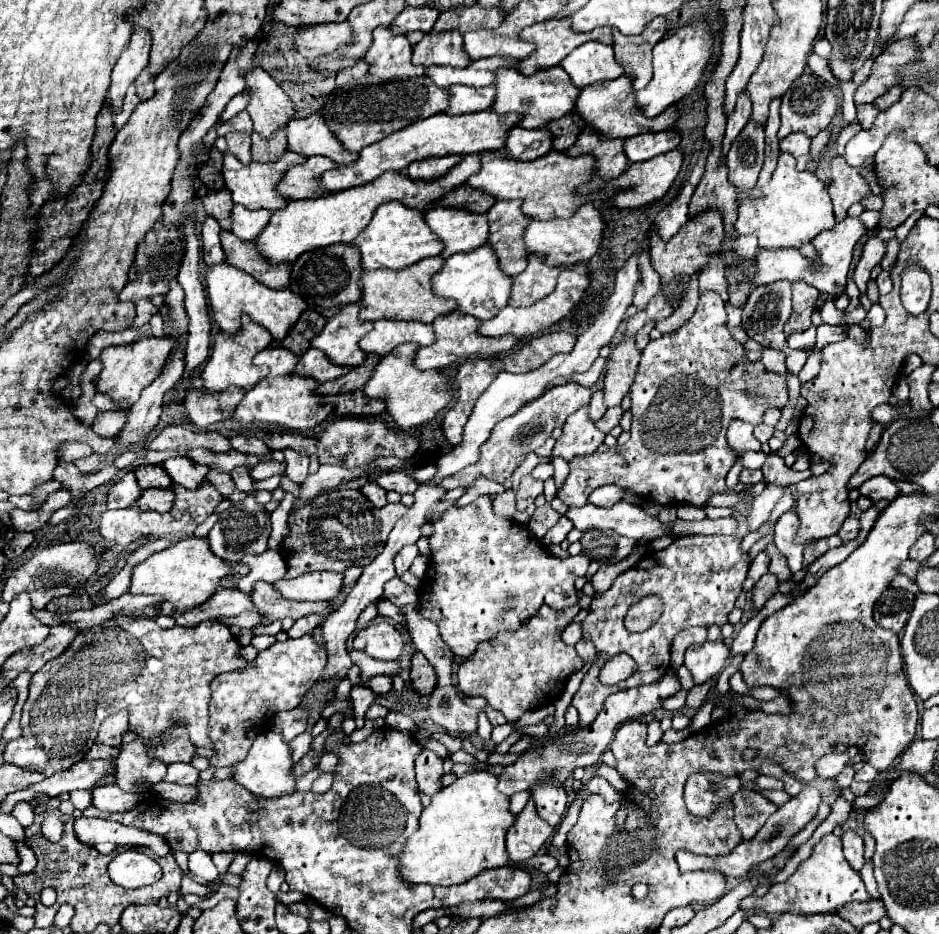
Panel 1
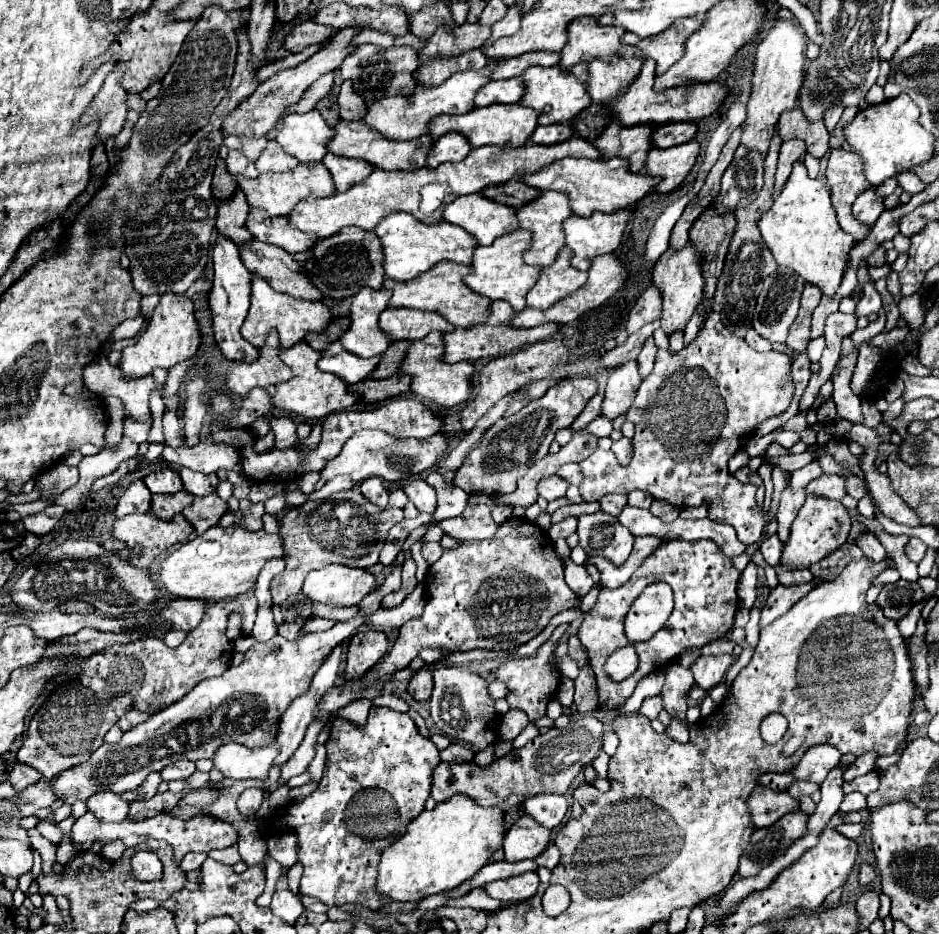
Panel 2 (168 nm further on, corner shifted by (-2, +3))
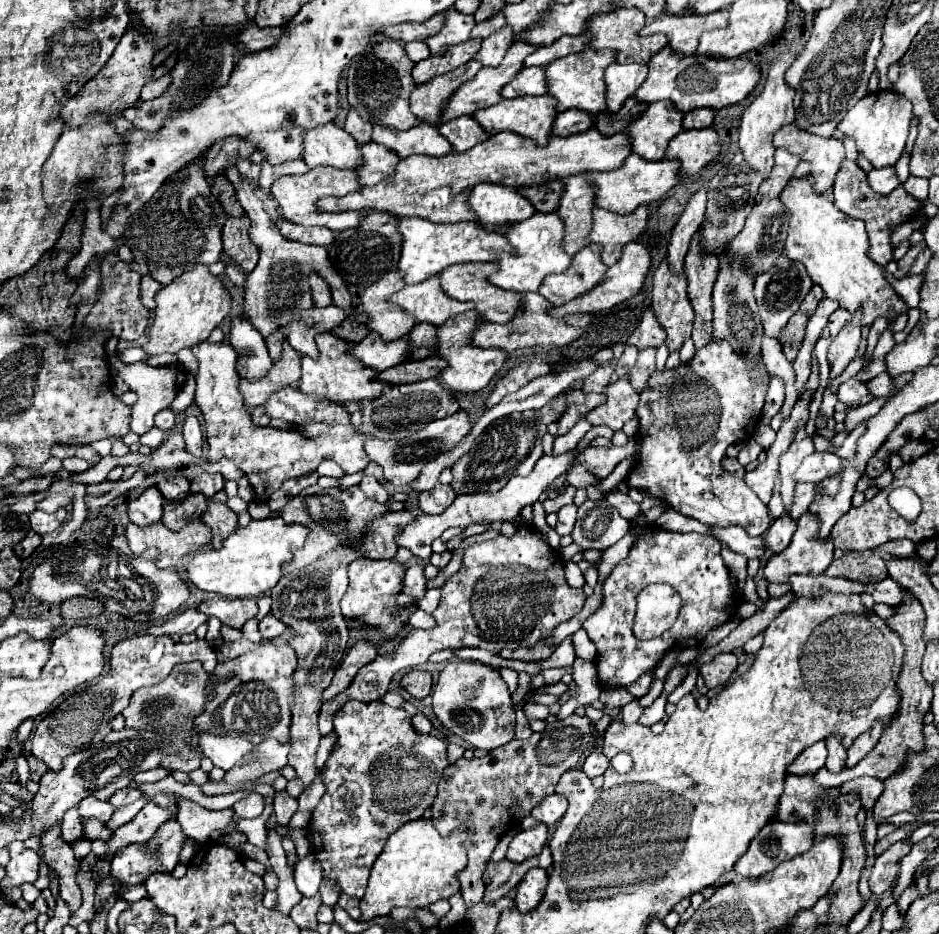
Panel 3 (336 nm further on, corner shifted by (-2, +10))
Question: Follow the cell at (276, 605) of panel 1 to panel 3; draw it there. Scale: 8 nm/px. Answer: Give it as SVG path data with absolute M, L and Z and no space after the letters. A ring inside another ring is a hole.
M415 610L409 620L411 620L409 626L413 626L413 628L425 628L425 630L429 630L431 626L435 626L435 620L429 614L425 614L423 610Z

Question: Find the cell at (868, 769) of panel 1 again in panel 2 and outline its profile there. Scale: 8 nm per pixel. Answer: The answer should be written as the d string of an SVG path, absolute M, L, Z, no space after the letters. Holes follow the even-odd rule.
M871 771L867 775L861 775L861 777L855 777L853 781L845 781L843 783L843 791L845 793L859 791L863 795L869 795L869 793L877 791L877 787L879 787L879 775L877 775L877 771Z

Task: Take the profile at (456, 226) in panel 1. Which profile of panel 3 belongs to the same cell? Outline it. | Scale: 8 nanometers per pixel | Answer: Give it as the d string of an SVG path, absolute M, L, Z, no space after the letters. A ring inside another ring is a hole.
M477 184L469 196L471 208L477 212L485 230L493 230L499 224L521 222L531 218L537 210L517 188L501 184Z

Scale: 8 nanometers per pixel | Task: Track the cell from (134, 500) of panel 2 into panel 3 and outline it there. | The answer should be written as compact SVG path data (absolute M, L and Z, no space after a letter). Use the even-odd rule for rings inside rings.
M149 488L137 500L129 502L129 520L137 526L149 526L161 522L161 516L163 516L163 506L157 488Z

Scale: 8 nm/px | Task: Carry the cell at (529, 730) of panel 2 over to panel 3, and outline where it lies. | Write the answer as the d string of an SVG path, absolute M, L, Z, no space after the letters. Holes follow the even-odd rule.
M531 702L531 706L525 704L523 710L525 710L527 718L539 718L539 720L545 720L545 718L549 716L549 708L543 706L543 704L535 704L535 702Z

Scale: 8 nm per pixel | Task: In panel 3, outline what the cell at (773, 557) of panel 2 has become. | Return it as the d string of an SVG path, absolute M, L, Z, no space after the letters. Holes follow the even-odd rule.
M789 516L777 518L777 520L771 524L771 528L767 530L767 534L765 534L767 548L769 548L771 552L783 552L783 550L789 546L795 530L797 530L797 522L795 522L795 520L791 520Z

